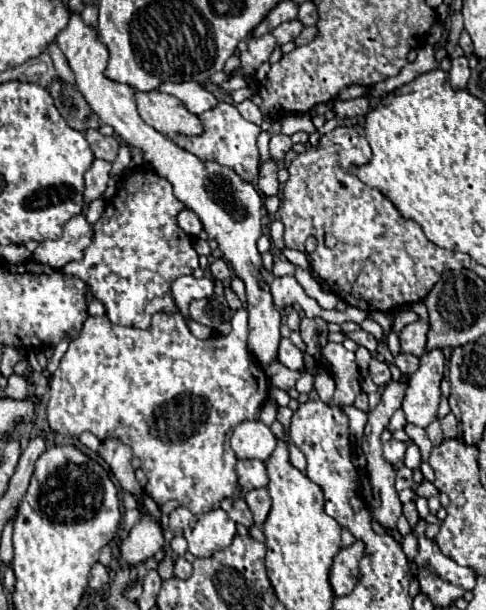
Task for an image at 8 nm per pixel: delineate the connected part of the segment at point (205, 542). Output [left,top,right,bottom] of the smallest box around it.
[188,509,236,557]

